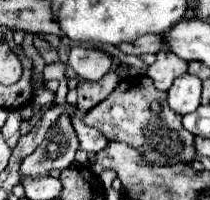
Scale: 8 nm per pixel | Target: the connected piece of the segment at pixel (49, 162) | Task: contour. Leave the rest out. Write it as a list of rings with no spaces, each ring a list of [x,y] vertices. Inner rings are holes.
[[[62,113],[58,121],[48,129],[46,139],[36,149],[36,153],[24,159],[20,167],[20,175],[40,177],[40,175],[48,175],[50,169],[66,169],[72,165],[78,147],[80,143],[72,127],[72,119],[68,113]]]

